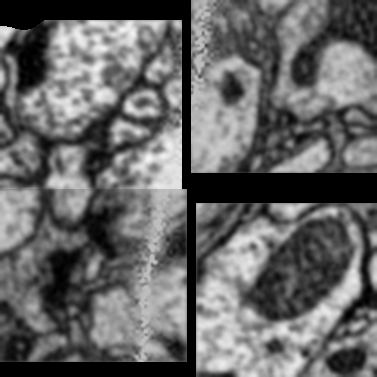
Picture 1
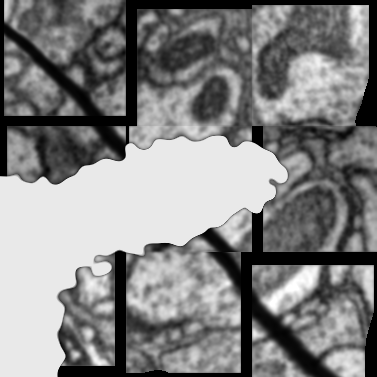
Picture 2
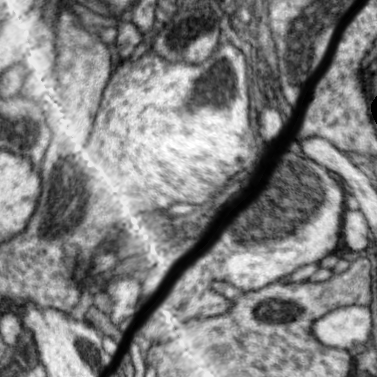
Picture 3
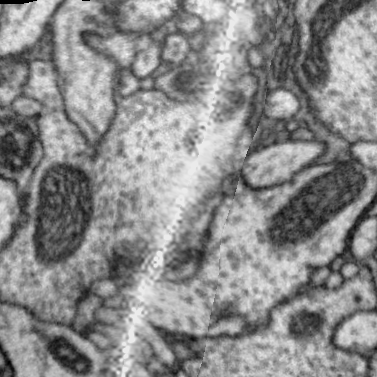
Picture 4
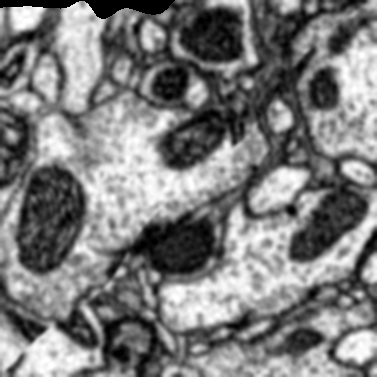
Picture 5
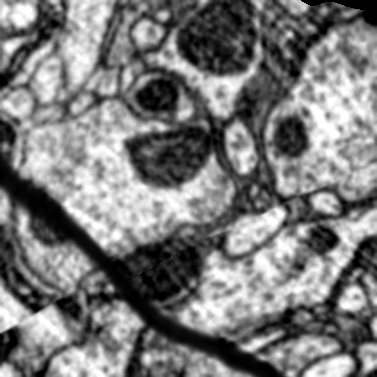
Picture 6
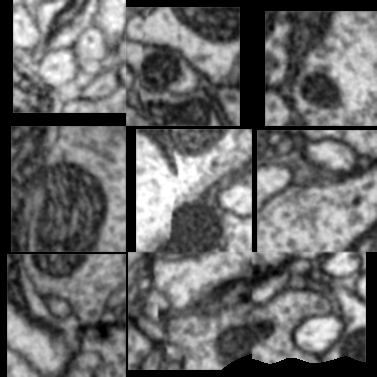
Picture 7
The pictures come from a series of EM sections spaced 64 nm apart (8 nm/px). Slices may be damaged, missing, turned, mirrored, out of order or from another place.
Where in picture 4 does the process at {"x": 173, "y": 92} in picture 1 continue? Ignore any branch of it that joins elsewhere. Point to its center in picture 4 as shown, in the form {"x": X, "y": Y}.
{"x": 176, "y": 48}

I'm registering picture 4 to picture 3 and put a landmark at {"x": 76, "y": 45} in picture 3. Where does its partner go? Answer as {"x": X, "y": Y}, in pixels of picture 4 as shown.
{"x": 78, "y": 84}

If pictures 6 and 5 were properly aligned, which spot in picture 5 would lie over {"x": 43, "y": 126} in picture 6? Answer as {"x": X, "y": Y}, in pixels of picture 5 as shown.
{"x": 58, "y": 116}

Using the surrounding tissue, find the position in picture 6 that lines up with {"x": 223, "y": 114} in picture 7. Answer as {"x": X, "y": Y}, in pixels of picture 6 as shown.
{"x": 220, "y": 154}

